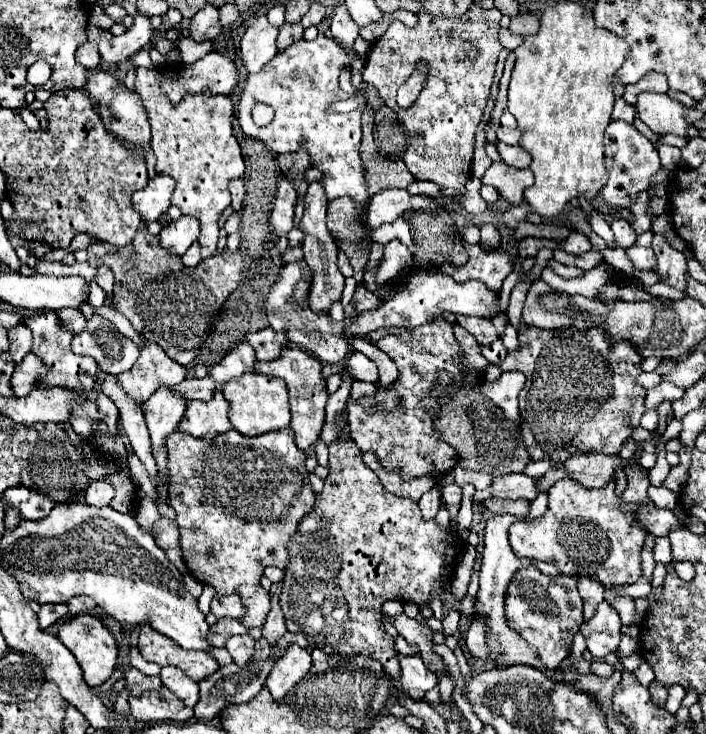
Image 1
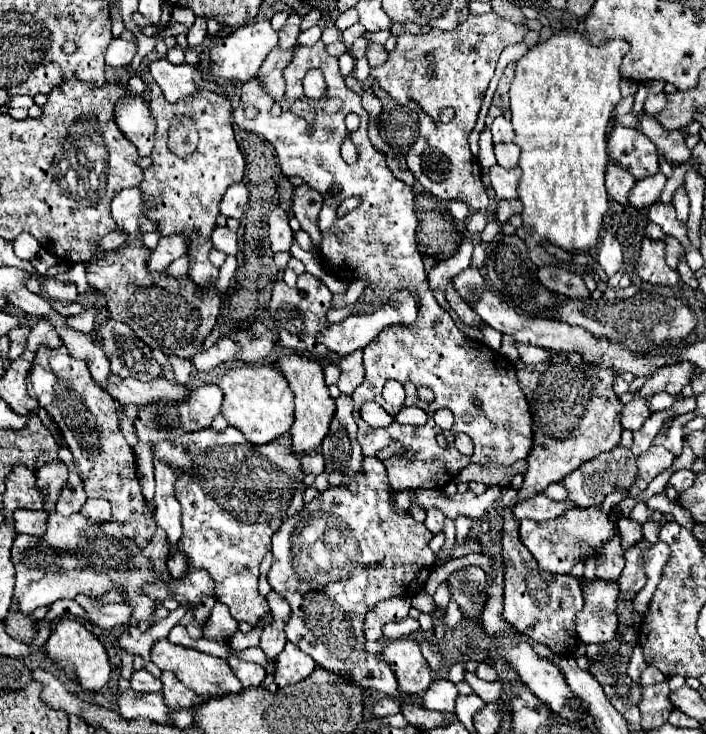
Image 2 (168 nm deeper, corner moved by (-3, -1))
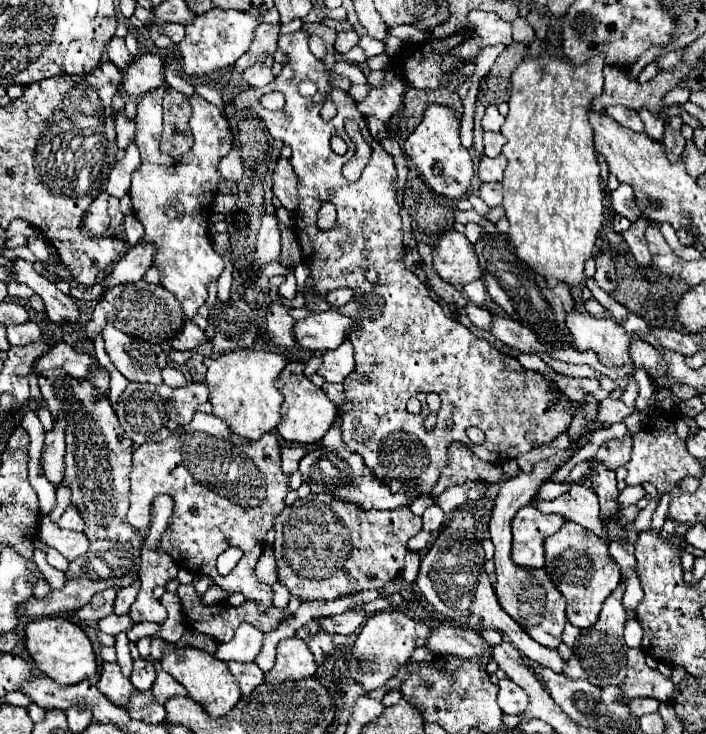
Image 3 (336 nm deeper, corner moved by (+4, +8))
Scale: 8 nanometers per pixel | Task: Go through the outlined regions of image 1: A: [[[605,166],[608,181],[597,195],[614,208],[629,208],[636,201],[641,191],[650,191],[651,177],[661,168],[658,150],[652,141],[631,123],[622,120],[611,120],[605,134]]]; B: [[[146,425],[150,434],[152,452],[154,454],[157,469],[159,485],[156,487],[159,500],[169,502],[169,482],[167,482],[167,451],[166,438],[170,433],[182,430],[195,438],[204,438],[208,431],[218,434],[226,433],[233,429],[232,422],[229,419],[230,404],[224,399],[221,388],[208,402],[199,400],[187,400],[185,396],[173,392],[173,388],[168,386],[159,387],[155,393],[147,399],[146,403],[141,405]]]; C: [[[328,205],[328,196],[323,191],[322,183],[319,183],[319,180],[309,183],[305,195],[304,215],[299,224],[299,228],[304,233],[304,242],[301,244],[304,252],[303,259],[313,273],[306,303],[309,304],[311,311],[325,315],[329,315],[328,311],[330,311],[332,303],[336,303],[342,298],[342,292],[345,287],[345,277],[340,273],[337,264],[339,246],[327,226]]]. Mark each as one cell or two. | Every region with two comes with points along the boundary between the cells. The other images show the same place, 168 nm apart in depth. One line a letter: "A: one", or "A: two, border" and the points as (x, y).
A: one
B: two, border (187, 400), (185, 410), (178, 423), (179, 429)
C: one

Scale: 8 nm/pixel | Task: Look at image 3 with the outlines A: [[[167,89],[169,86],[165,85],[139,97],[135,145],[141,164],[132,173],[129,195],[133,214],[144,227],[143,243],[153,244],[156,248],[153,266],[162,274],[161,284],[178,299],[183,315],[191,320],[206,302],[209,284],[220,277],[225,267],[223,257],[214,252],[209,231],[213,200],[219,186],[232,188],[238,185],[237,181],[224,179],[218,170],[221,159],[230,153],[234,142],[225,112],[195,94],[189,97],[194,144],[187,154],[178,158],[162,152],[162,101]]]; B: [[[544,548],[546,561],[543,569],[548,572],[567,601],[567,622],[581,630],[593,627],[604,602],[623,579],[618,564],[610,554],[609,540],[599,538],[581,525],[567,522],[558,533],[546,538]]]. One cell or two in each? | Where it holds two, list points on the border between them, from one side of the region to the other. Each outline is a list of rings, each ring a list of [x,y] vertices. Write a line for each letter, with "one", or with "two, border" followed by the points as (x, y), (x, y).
A: one
B: one

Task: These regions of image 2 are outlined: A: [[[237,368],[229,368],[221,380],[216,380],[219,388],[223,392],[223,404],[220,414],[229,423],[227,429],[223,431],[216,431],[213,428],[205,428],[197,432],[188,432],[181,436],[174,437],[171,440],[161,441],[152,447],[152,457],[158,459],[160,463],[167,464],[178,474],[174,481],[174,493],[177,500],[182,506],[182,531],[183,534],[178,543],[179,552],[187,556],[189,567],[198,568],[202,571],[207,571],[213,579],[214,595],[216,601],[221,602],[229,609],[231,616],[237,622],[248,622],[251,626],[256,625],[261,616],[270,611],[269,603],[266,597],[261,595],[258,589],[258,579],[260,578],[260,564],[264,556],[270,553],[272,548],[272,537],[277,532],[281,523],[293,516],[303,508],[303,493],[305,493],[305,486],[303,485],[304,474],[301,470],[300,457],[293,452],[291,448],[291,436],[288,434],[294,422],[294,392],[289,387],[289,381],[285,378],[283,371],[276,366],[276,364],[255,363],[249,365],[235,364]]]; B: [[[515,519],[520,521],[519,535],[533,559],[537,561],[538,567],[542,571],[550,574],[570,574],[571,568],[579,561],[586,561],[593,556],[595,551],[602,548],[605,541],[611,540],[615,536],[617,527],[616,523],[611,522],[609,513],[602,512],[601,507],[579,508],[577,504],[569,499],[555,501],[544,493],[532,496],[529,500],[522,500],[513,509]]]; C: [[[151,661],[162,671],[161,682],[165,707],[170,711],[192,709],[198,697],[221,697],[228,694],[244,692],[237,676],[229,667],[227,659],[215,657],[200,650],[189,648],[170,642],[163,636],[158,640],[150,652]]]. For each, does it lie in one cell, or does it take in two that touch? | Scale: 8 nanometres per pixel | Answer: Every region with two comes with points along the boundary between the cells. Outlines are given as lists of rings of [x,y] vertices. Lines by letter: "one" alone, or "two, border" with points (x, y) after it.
A: two, border (228, 426), (236, 427), (250, 443), (255, 445), (267, 444), (278, 435), (287, 433)
B: two, border (576, 507), (568, 509), (563, 514), (550, 519), (537, 521), (524, 518), (520, 521)
C: two, border (162, 671), (170, 671), (182, 684), (198, 696)

